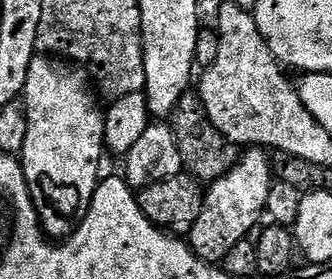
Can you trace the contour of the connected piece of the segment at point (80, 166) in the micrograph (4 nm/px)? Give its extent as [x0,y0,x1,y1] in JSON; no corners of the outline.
[20,56,104,235]

